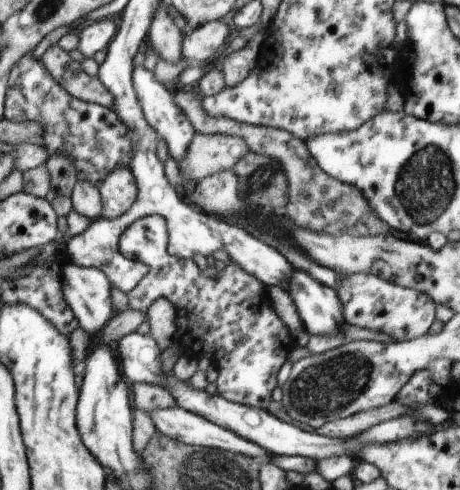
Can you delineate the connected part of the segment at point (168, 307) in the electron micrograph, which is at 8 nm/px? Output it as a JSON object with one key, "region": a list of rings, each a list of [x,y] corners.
{"region":[[[159,298],[148,308],[146,320],[150,325],[149,335],[156,340],[158,348],[162,350],[173,344],[176,332],[176,308],[172,302]]]}

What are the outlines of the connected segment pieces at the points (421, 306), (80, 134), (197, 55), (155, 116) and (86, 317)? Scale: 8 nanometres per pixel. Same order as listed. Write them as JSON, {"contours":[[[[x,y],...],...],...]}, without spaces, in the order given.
{"contours":[[[[341,274],[335,291],[342,302],[344,320],[350,326],[385,332],[398,342],[414,340],[428,334],[435,321],[435,304],[426,294],[398,286],[375,274]]],[[[28,53],[25,57],[22,57],[21,60],[16,65],[14,65],[14,68],[10,73],[8,95],[5,101],[4,114],[5,118],[11,120],[12,122],[40,122],[40,124],[42,124],[42,128],[44,128],[44,132],[42,132],[42,148],[46,148],[48,156],[52,156],[52,154],[64,154],[64,156],[66,156],[66,158],[68,158],[68,160],[70,160],[70,162],[76,166],[77,180],[92,182],[96,188],[100,188],[100,184],[102,184],[102,182],[104,182],[106,178],[108,178],[110,174],[114,172],[114,170],[117,168],[129,167],[130,162],[133,161],[135,139],[133,138],[133,128],[130,127],[130,124],[128,122],[122,122],[117,112],[113,109],[109,109],[108,107],[96,103],[90,103],[88,101],[74,98],[74,95],[70,94],[69,91],[67,91],[60,82],[57,82],[57,80],[53,78],[53,75],[51,75],[47,70],[47,67],[42,62],[42,60],[34,58],[33,53]]],[[[213,20],[200,26],[198,30],[183,35],[182,54],[184,54],[184,59],[195,64],[207,62],[210,56],[222,50],[232,27],[231,21]]],[[[143,66],[133,68],[133,87],[136,91],[140,108],[144,113],[146,122],[156,130],[156,134],[160,136],[160,140],[166,144],[168,154],[176,160],[176,164],[180,166],[180,160],[184,158],[190,142],[194,140],[194,127],[190,124],[190,120],[186,118],[186,114],[180,110],[180,107],[174,98],[172,98],[171,85],[163,85],[154,78],[154,73],[146,70]]],[[[74,263],[66,264],[61,271],[61,278],[64,279],[62,294],[64,302],[72,306],[70,310],[74,313],[79,327],[92,338],[96,338],[99,333],[103,333],[104,328],[112,320],[114,308],[110,300],[110,279],[106,278],[106,273],[98,268],[86,268]]]]}

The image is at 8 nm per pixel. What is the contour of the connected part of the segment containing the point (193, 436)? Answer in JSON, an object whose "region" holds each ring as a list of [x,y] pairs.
{"region":[[[168,407],[160,410],[152,410],[148,412],[156,430],[165,434],[167,437],[177,439],[180,442],[190,444],[190,445],[200,445],[206,448],[216,448],[220,450],[230,450],[230,452],[236,452],[236,454],[244,454],[250,456],[250,458],[259,458],[264,464],[269,463],[272,460],[272,453],[268,452],[266,448],[254,444],[254,442],[248,442],[240,436],[236,436],[234,432],[226,430],[197,414],[194,414],[188,410],[184,410],[180,407]]]}

